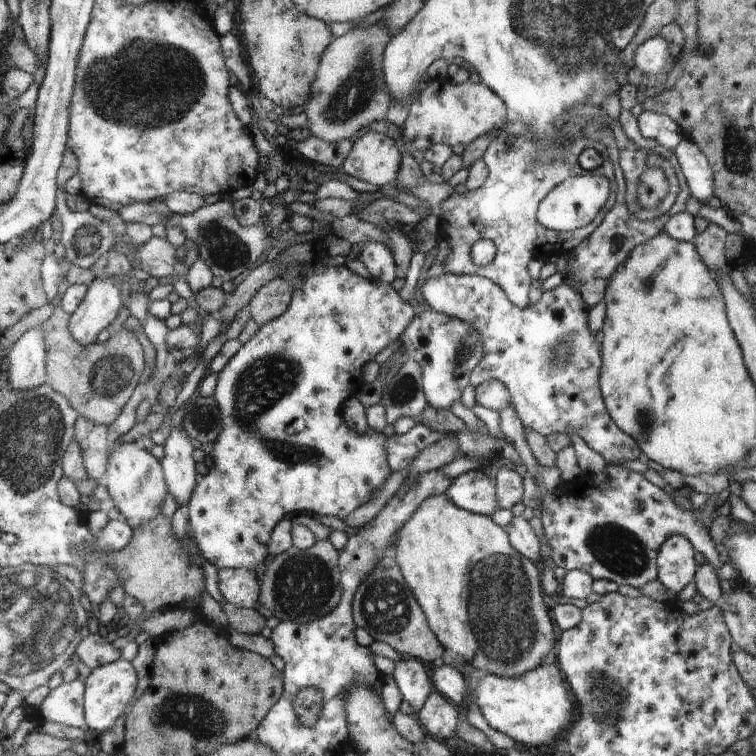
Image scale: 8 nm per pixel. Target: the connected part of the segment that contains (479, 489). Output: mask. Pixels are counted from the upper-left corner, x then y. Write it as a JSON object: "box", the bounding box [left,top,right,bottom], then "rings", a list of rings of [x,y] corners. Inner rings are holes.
{"box":[447,470,499,516],"rings":[[[471,470],[451,480],[447,500],[467,512],[491,516],[499,510],[494,478],[488,472]]]}

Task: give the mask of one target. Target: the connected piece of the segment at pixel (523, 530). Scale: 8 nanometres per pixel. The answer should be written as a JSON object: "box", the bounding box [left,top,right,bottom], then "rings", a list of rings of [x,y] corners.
{"box":[505,516,541,563],"rings":[[[514,516],[511,524],[505,530],[509,534],[513,548],[521,556],[528,557],[534,563],[541,560],[541,542],[523,516]]]}

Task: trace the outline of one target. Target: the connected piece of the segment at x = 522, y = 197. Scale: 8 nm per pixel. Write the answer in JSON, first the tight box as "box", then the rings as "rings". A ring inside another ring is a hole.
{"box":[428,117,617,309],"rings":[[[511,117],[500,132],[493,135],[488,148],[483,155],[488,178],[480,188],[457,194],[454,190],[442,206],[444,215],[439,218],[439,234],[437,256],[428,272],[428,277],[438,277],[446,274],[477,275],[500,286],[504,295],[509,298],[517,308],[524,309],[529,306],[529,289],[537,283],[528,273],[529,260],[543,259],[550,261],[560,254],[564,244],[564,234],[560,238],[560,231],[555,232],[541,226],[537,222],[537,211],[540,202],[557,186],[568,178],[581,175],[604,176],[609,181],[609,196],[605,206],[600,210],[600,216],[590,224],[592,228],[576,230],[570,234],[570,252],[572,246],[580,244],[582,240],[590,237],[590,232],[595,230],[604,219],[604,216],[615,204],[617,183],[613,172],[613,162],[609,158],[606,146],[591,137],[582,136],[573,144],[568,144],[563,150],[560,159],[547,159],[540,165],[531,162],[529,151],[533,146],[530,132],[518,120]],[[593,148],[602,156],[602,166],[595,170],[586,171],[580,167],[578,158],[582,152]],[[481,239],[490,240],[497,249],[495,260],[487,266],[476,266],[472,262],[470,252],[472,246]]]}

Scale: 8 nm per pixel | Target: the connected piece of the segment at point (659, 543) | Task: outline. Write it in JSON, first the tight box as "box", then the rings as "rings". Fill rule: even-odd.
{"box":[537,463,724,589],"rings":[[[610,463],[602,472],[590,474],[590,490],[584,494],[559,499],[548,489],[540,488],[540,491],[542,505],[537,514],[544,527],[547,546],[551,549],[550,564],[553,567],[564,568],[568,572],[577,569],[589,573],[594,580],[603,579],[616,585],[642,589],[646,584],[658,579],[657,557],[671,535],[688,538],[698,553],[703,554],[706,561],[713,566],[716,573],[723,567],[724,562],[717,545],[711,540],[698,514],[684,508],[680,510],[664,490],[646,480],[642,473]]]}

